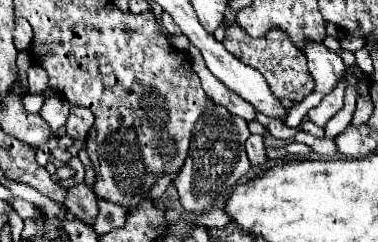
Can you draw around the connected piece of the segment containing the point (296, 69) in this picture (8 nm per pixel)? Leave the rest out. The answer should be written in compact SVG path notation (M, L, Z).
M230 25L226 29L226 37L224 37L222 43L242 63L258 69L264 75L264 79L268 81L268 87L272 89L272 93L278 99L290 99L290 101L296 103L296 101L302 101L306 95L312 93L314 81L312 81L312 77L308 73L306 57L304 57L304 53L300 49L296 49L292 45L292 41L288 39L288 35L284 31L280 33L280 29L272 29L264 37L252 39L242 29L238 29L238 25Z

